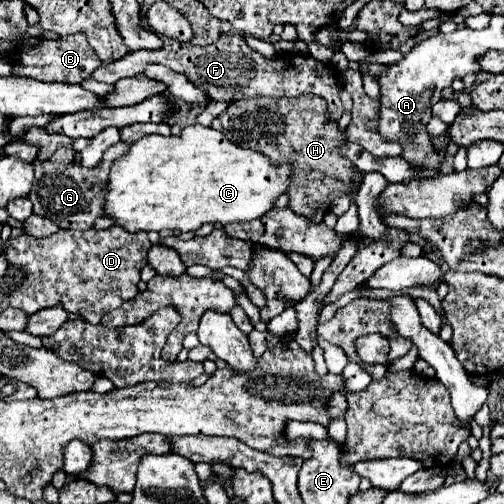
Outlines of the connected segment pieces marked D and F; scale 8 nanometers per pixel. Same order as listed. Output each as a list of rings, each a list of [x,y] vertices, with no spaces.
[[[120,226],[100,232],[94,228],[84,232],[58,230],[42,240],[26,234],[14,236],[6,244],[6,260],[24,272],[24,280],[8,292],[10,306],[32,316],[42,308],[62,304],[64,310],[78,314],[88,324],[100,324],[104,312],[118,308],[138,294],[140,270],[148,264],[146,252],[150,246],[144,232],[130,234]]]
[[[220,34],[220,40],[216,40],[210,46],[192,46],[186,44],[180,50],[136,50],[126,54],[122,60],[100,66],[92,72],[92,80],[116,84],[120,78],[136,76],[140,74],[148,64],[162,64],[170,70],[184,74],[196,88],[200,88],[210,100],[224,100],[234,102],[240,98],[256,98],[256,96],[270,96],[270,98],[282,98],[282,96],[302,96],[306,92],[316,94],[328,102],[328,112],[332,114],[332,120],[338,120],[342,114],[342,102],[340,102],[340,86],[336,78],[336,70],[332,66],[320,64],[312,56],[300,56],[300,54],[284,54],[284,70],[282,70],[282,56],[276,56],[274,60],[266,60],[260,52],[252,50],[244,36],[240,34]]]

